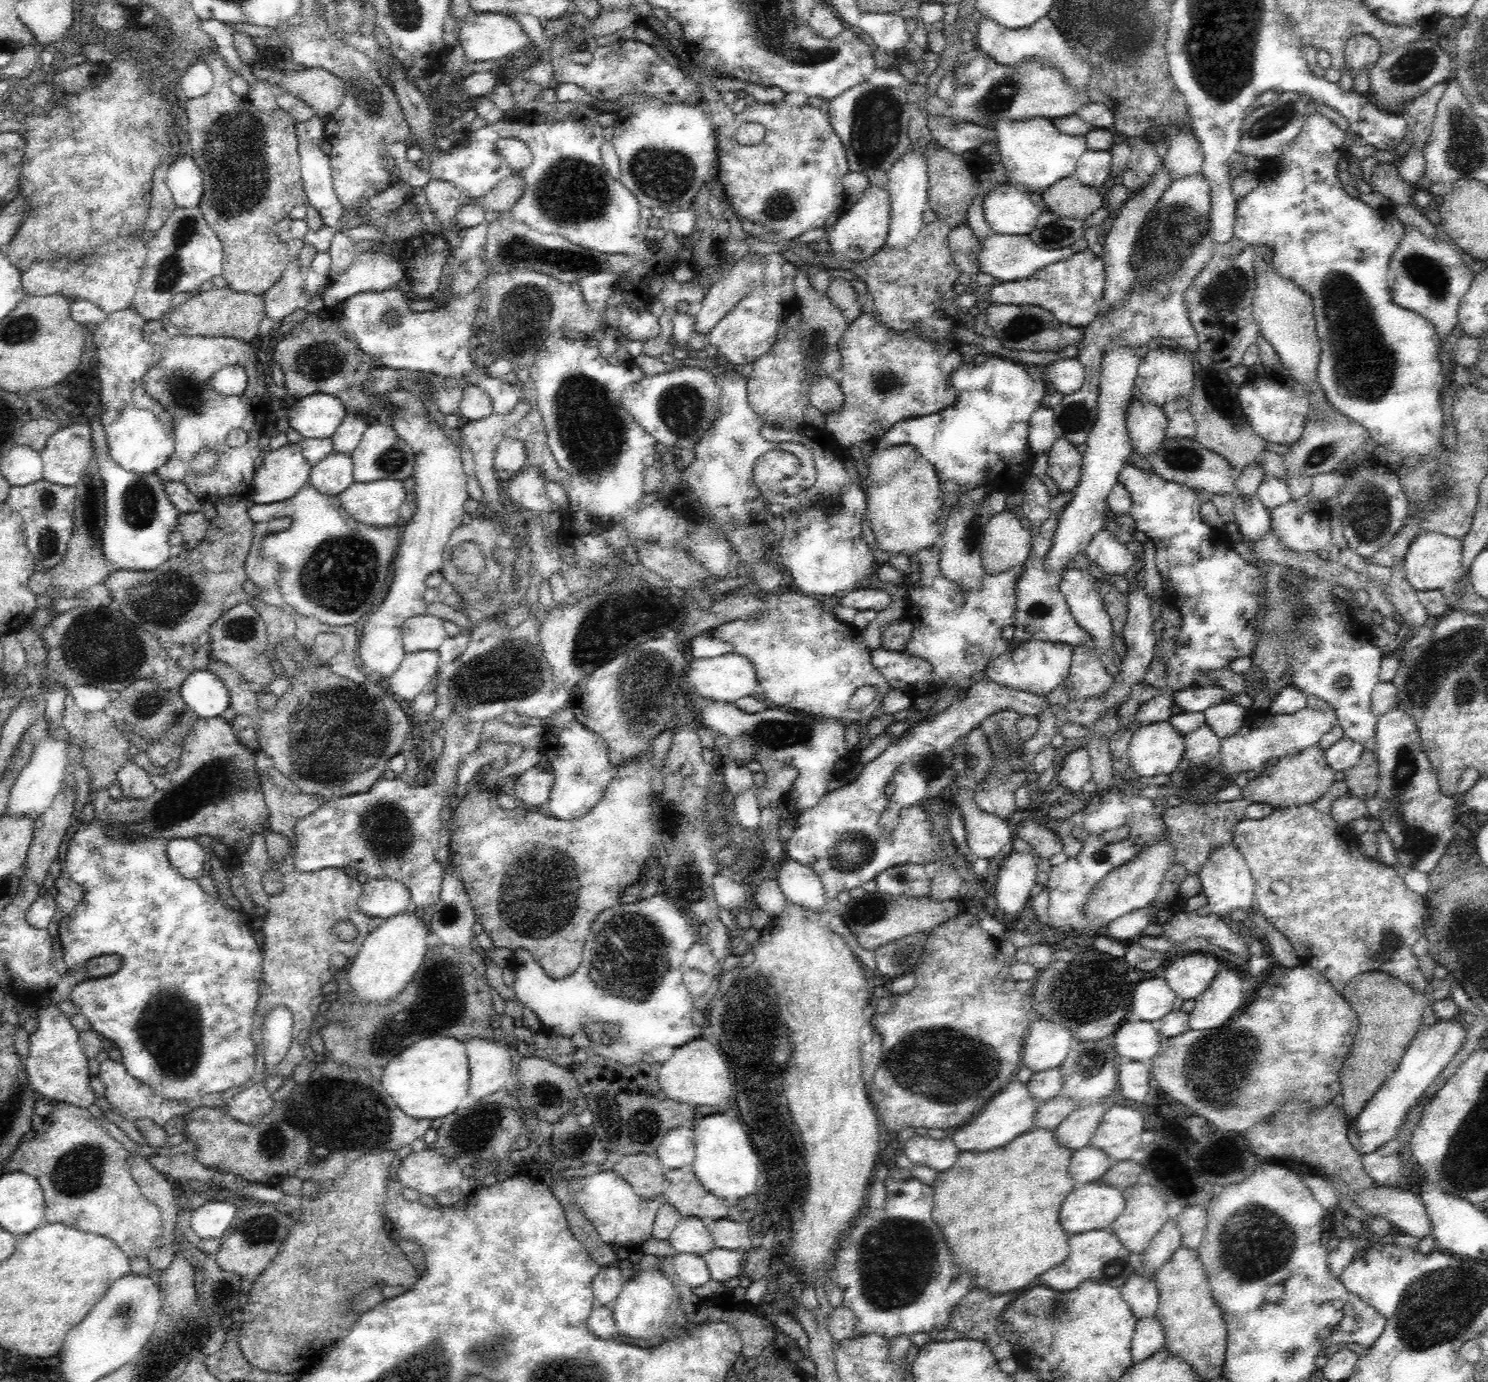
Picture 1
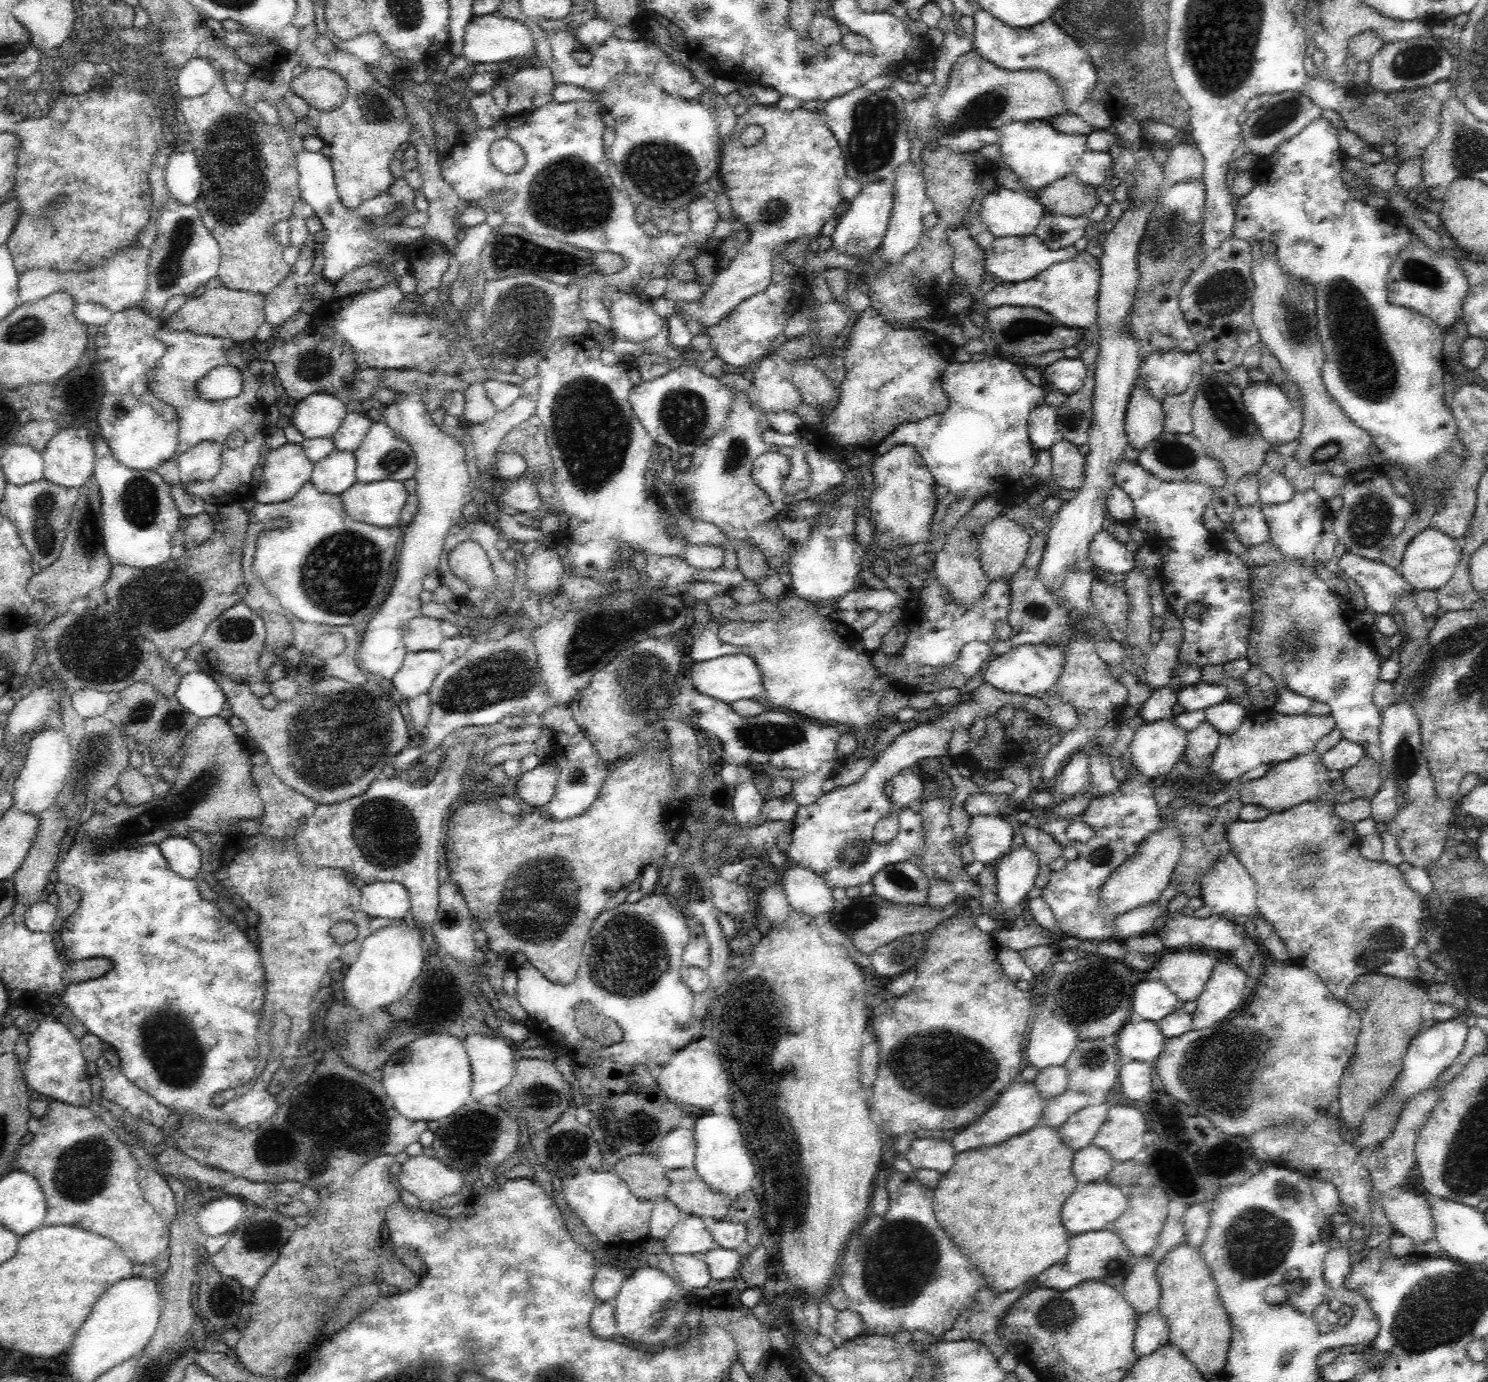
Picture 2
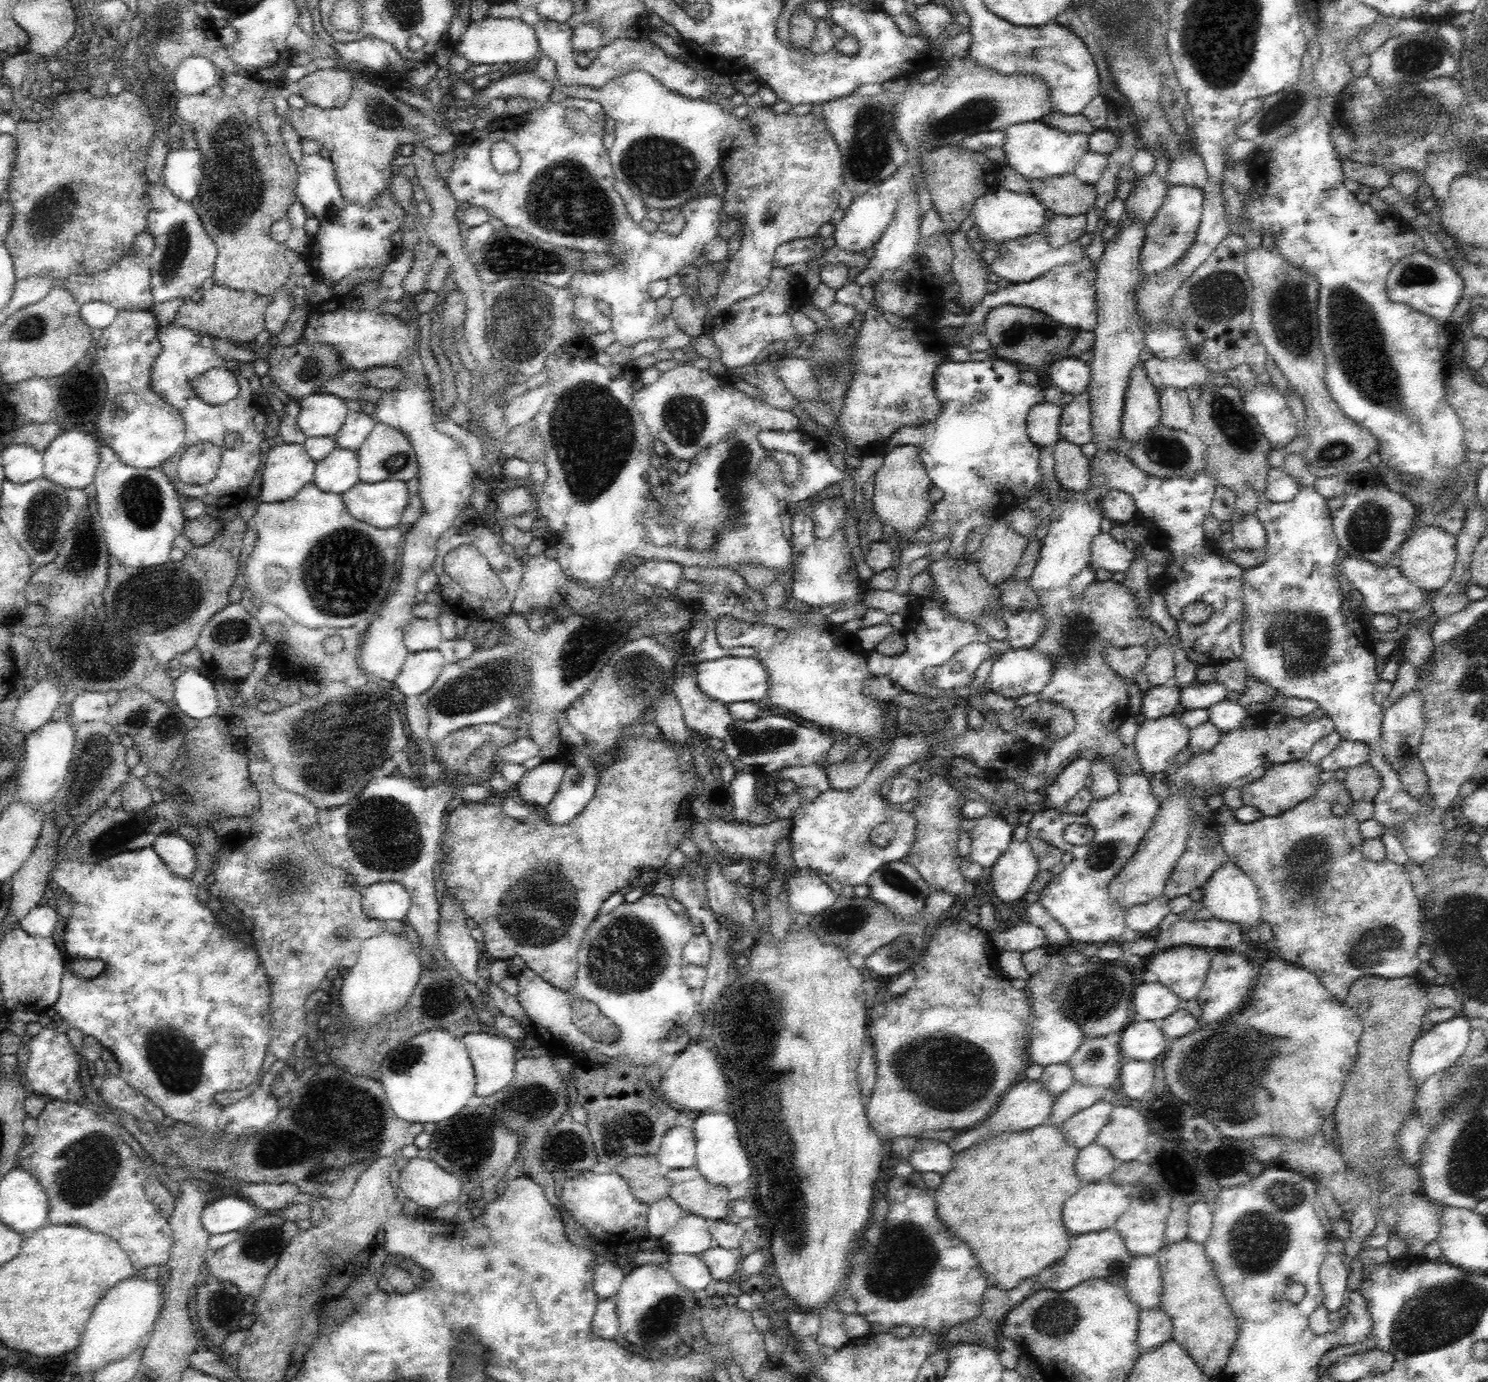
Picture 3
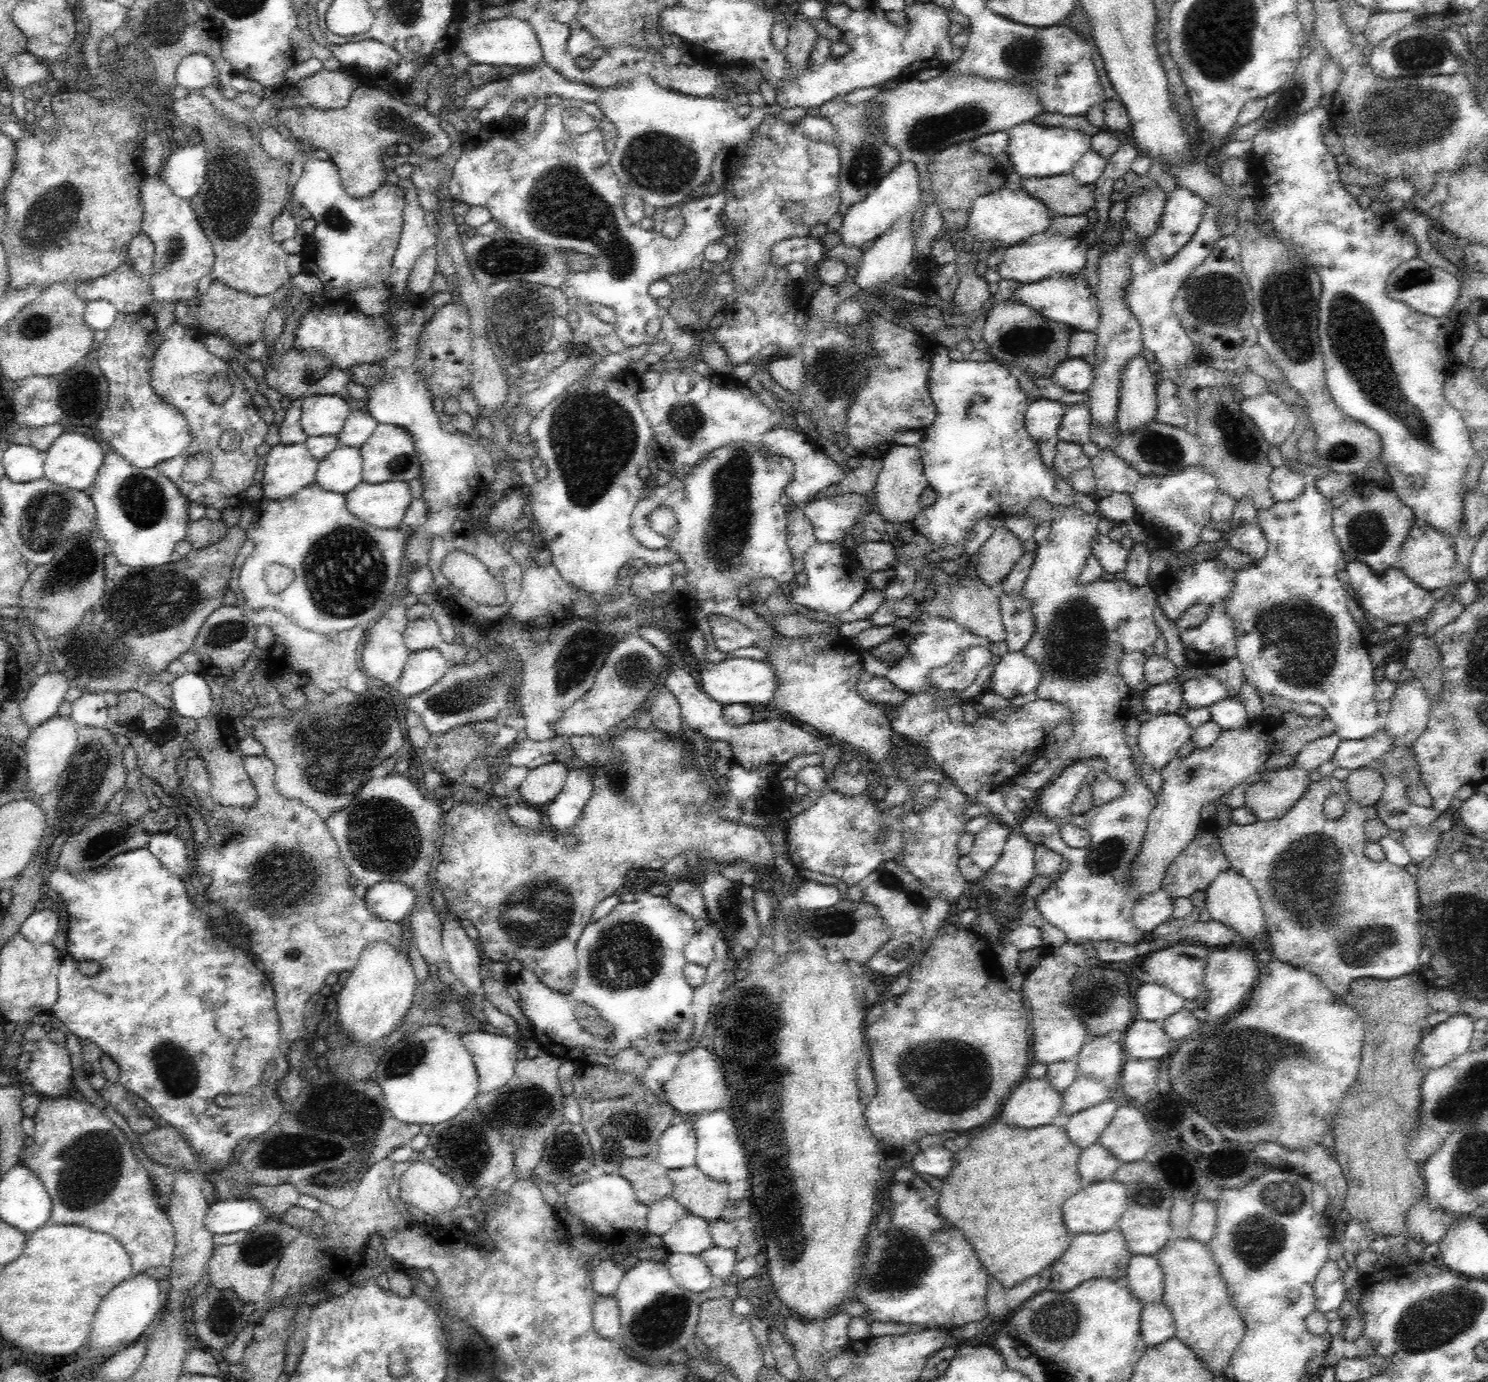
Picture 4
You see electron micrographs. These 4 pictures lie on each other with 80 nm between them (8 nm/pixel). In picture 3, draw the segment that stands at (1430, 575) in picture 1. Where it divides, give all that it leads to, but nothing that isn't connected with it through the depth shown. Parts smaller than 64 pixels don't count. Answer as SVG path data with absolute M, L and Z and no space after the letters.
M1420 518L1411 526L1411 532L1401 544L1398 557L1401 559L1399 569L1414 586L1425 591L1437 591L1452 578L1456 562L1456 537L1442 530L1440 526L1424 525Z

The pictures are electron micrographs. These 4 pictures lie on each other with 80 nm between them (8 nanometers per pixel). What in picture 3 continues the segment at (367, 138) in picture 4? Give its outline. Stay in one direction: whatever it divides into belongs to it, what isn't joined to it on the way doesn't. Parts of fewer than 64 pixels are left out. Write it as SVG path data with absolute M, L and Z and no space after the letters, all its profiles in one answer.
M342 57L336 62L336 68L354 75L354 88L346 104L325 110L307 103L302 110L290 110L289 121L301 139L315 140L330 152L338 187L348 203L365 205L389 188L395 172L392 164L396 148L421 142L428 151L441 156L454 149L458 137L450 128L440 129L431 117L396 99L391 89L372 83L367 72L356 64Z

